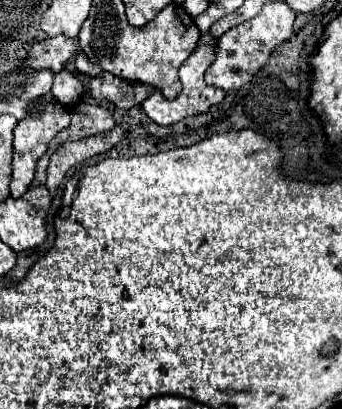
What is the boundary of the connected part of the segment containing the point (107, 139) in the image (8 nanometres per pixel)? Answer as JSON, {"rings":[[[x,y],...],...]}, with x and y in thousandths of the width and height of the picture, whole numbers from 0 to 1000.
{"rings":[[[333,311],[327,320],[292,325],[292,330],[269,330],[251,340],[228,340],[228,345],[205,345],[175,355],[158,379],[146,384],[146,403],[140,403],[140,438],[135,438],[135,457],[140,467],[158,477],[158,467],[170,462],[170,452],[181,447],[181,438],[193,433],[193,423],[246,399],[251,389],[310,374],[316,364],[327,364],[345,345],[357,340],[357,315]]]}

